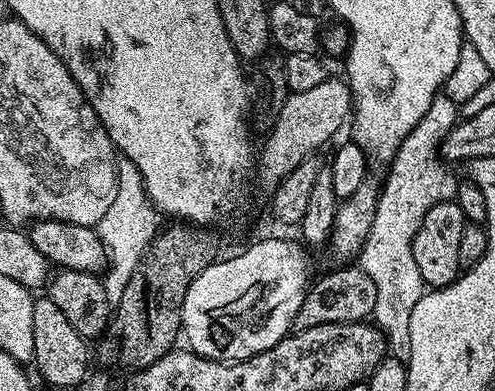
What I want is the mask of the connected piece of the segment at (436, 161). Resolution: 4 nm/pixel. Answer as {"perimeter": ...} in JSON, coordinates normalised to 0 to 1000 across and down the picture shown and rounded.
{"perimeter":[[[897,235],[883,240],[871,256],[863,286],[816,353],[800,399],[790,412],[782,450],[774,455],[768,501],[762,506],[758,558],[752,563],[749,591],[741,598],[735,632],[723,652],[721,670],[729,691],[741,696],[758,724],[760,772],[752,798],[756,831],[778,857],[780,887],[788,908],[814,928],[824,928],[830,916],[830,801],[844,783],[844,772],[861,754],[863,734],[848,703],[846,683],[840,678],[834,634],[834,614],[844,598],[846,583],[863,542],[883,519],[909,517],[921,509],[929,476],[927,455],[907,440],[901,422],[887,407],[889,371],[895,353],[907,343],[911,327],[927,307],[925,269]]]}

